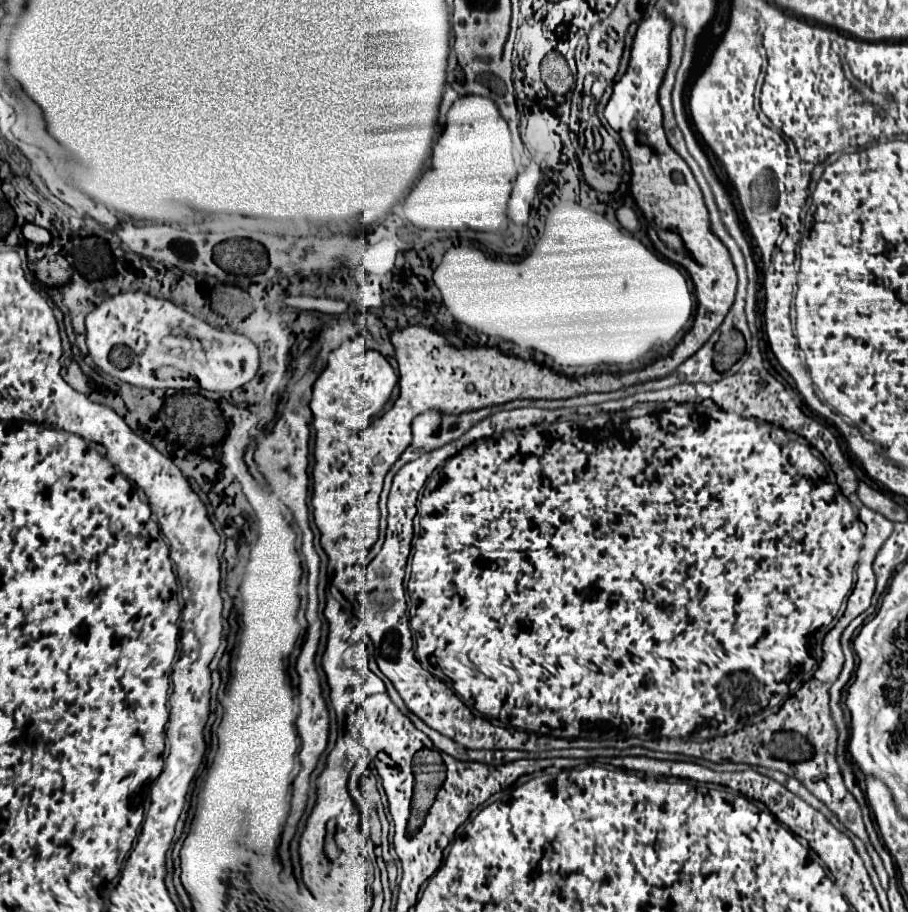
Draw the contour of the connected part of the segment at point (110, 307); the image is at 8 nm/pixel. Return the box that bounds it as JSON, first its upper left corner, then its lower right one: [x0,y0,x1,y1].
[86,292,258,392]

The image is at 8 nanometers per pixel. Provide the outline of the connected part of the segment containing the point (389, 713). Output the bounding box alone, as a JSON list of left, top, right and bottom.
[360,694,432,766]

